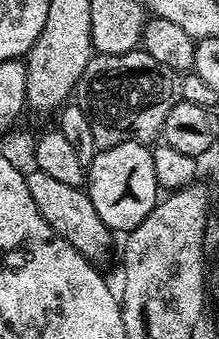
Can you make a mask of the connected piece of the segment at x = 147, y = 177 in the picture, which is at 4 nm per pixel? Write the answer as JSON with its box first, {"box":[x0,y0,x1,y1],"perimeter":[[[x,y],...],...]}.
{"box":[85,142,161,232],"perimeter":[[[122,142],[116,146],[100,149],[85,170],[85,189],[97,216],[105,220],[112,232],[129,232],[153,212],[161,197],[157,172],[153,172],[151,150],[141,142]]]}

